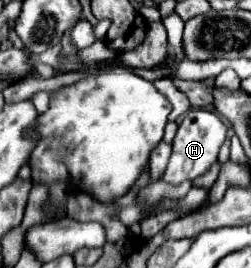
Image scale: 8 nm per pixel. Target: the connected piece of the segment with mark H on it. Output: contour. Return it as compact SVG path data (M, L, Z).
M191 108L185 114L185 118L179 124L179 130L173 138L173 154L169 158L169 164L167 164L161 180L177 186L183 180L195 180L197 176L205 174L211 168L211 164L217 160L217 154L219 154L219 148L221 148L225 136L227 136L227 128L215 112L205 110L205 108Z

